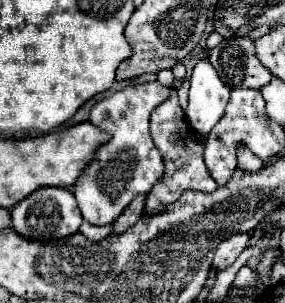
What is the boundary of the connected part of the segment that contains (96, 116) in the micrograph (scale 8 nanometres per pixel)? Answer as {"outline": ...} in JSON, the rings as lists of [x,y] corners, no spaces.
{"outline":[[[157,82],[129,84],[127,88],[101,100],[91,110],[91,122],[109,132],[111,142],[97,150],[95,160],[85,168],[83,176],[73,186],[79,210],[89,224],[113,224],[135,196],[149,192],[153,184],[163,176],[163,158],[149,134],[149,114],[169,96],[169,92],[169,88]]]}

